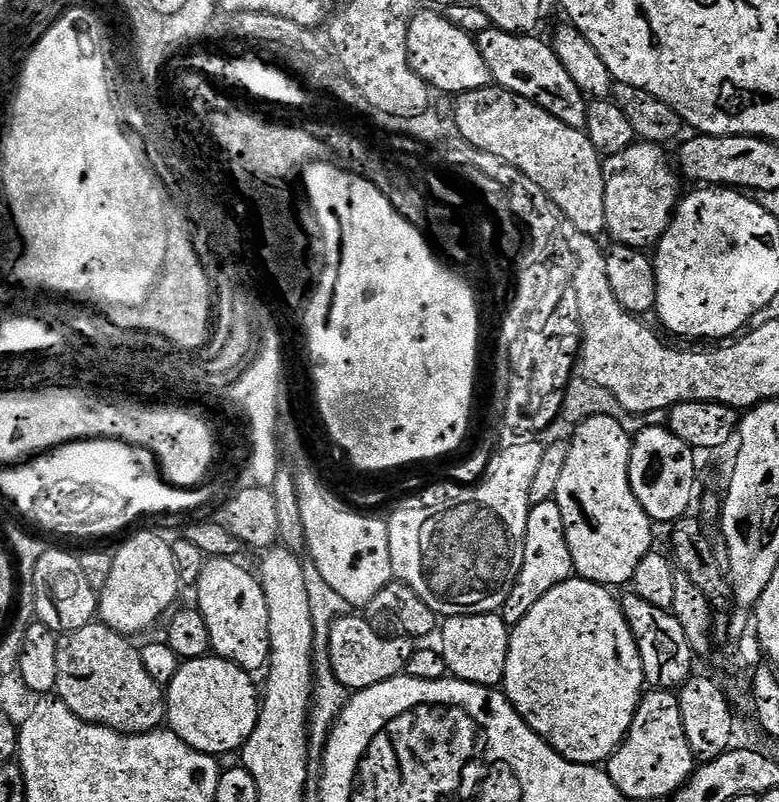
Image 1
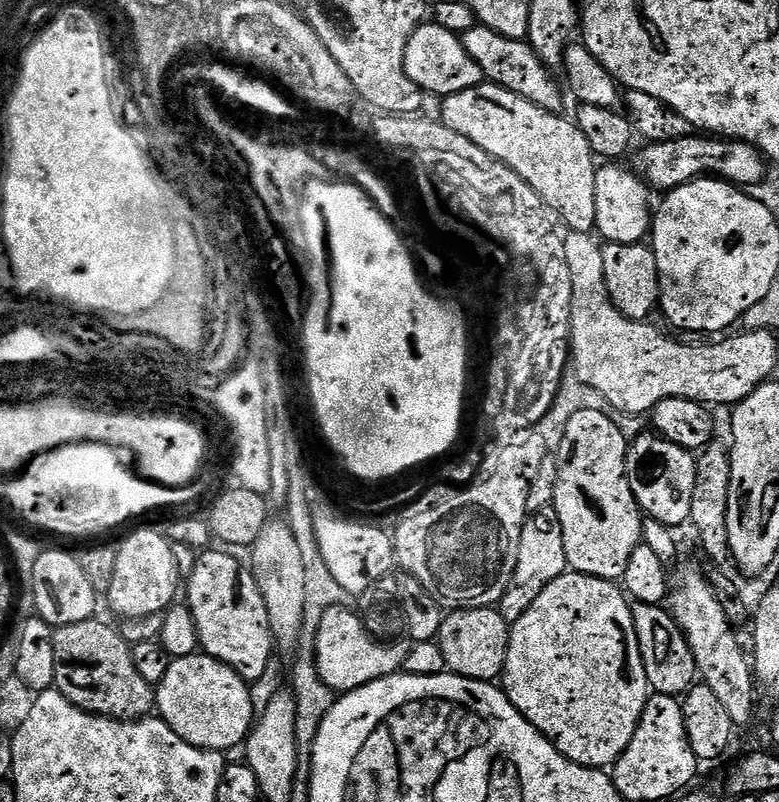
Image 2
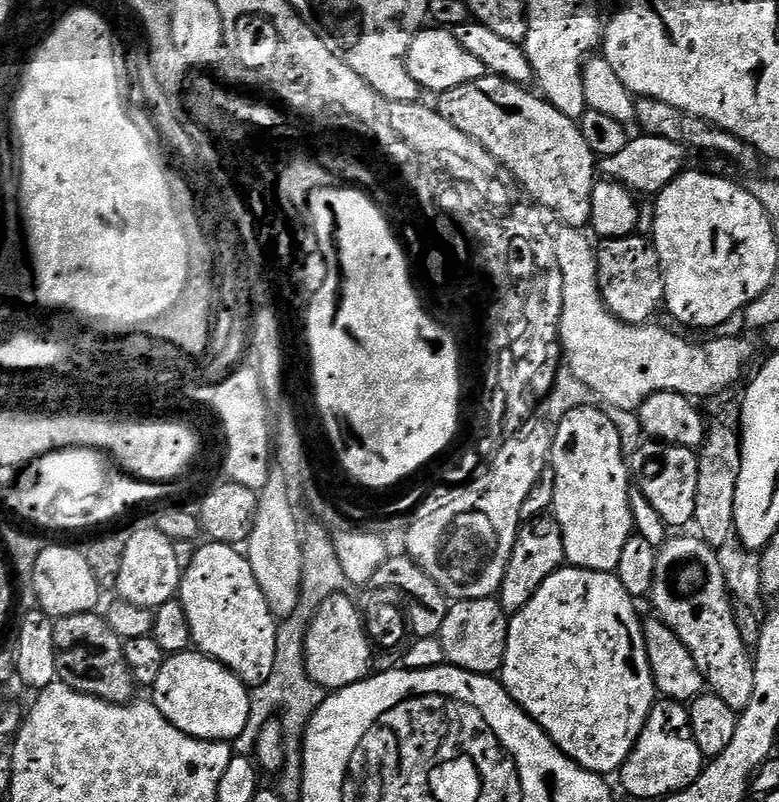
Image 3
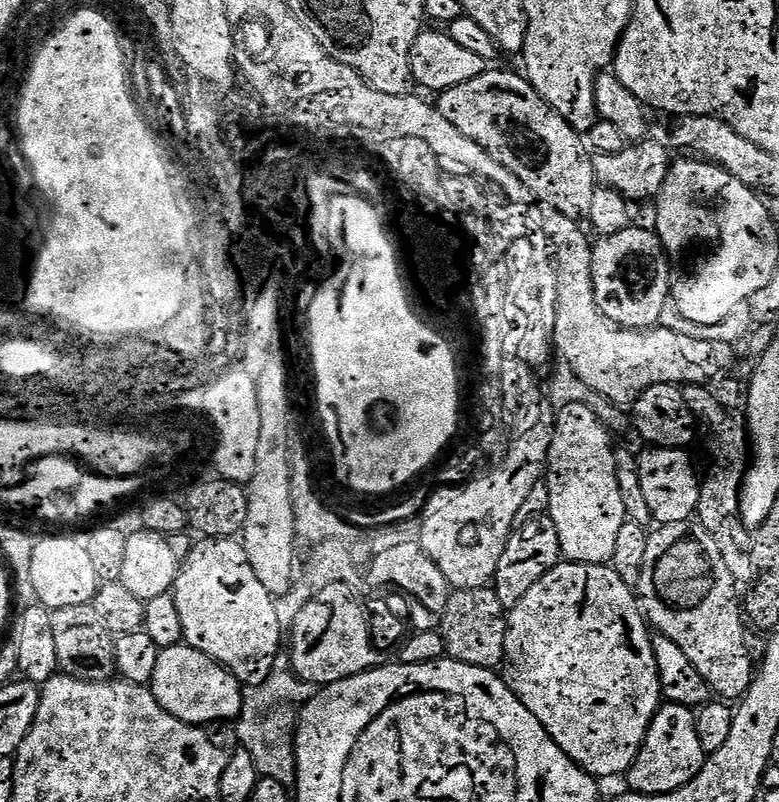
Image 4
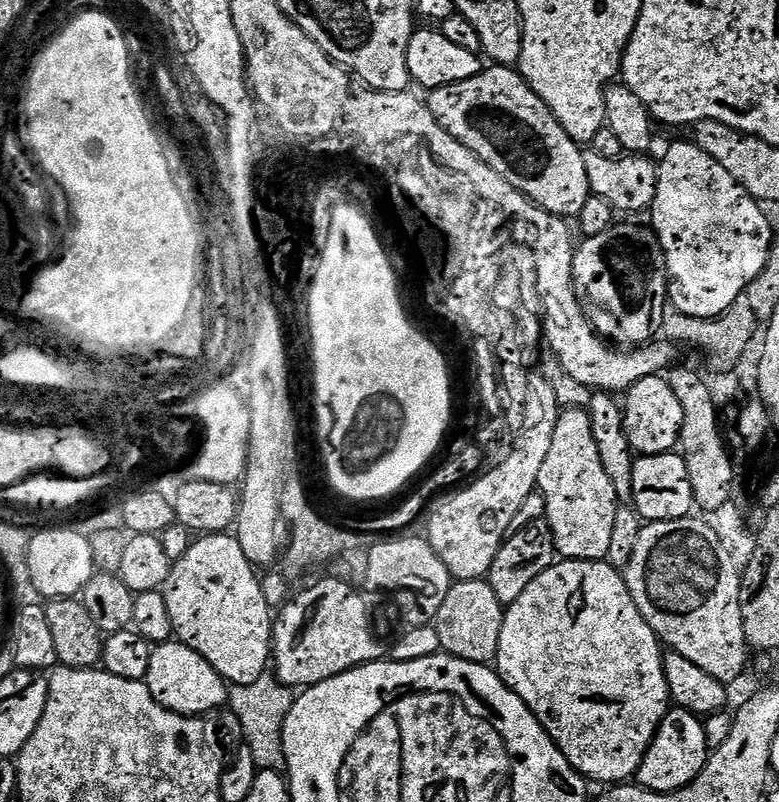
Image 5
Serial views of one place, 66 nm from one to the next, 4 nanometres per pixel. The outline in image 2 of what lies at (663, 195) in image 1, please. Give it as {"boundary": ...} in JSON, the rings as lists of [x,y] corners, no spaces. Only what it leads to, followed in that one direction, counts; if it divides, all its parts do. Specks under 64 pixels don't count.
{"boundary":[[[604,162],[596,169],[594,198],[598,202],[598,214],[595,231],[610,244],[639,244],[649,235],[652,226],[653,193],[631,167],[623,168],[622,165],[620,162]]]}

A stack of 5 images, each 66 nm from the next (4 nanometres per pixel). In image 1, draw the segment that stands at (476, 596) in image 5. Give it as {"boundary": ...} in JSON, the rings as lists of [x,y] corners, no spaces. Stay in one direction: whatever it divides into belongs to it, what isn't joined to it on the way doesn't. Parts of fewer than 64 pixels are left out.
{"boundary":[[[503,615],[449,616],[441,625],[441,634],[438,648],[447,664],[449,675],[457,680],[488,687],[497,687],[503,683],[511,636],[510,626]]]}

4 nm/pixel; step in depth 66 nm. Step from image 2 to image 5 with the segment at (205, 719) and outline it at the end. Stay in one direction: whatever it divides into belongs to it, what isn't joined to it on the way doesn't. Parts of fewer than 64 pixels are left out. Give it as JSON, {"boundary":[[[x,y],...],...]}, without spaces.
{"boundary":[[[179,642],[157,644],[153,647],[146,683],[150,694],[154,694],[156,701],[166,710],[201,718],[212,714],[215,708],[223,709],[227,705],[230,691],[218,670],[214,670],[214,666],[210,666],[210,662],[202,658],[202,654]]]}

